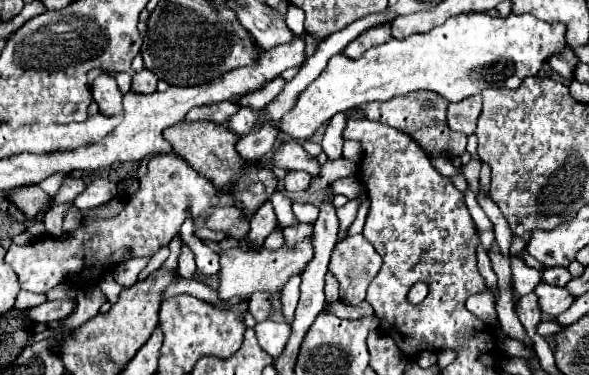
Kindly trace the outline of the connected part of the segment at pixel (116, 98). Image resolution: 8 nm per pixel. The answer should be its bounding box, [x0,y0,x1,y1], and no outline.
[92,73,122,115]

